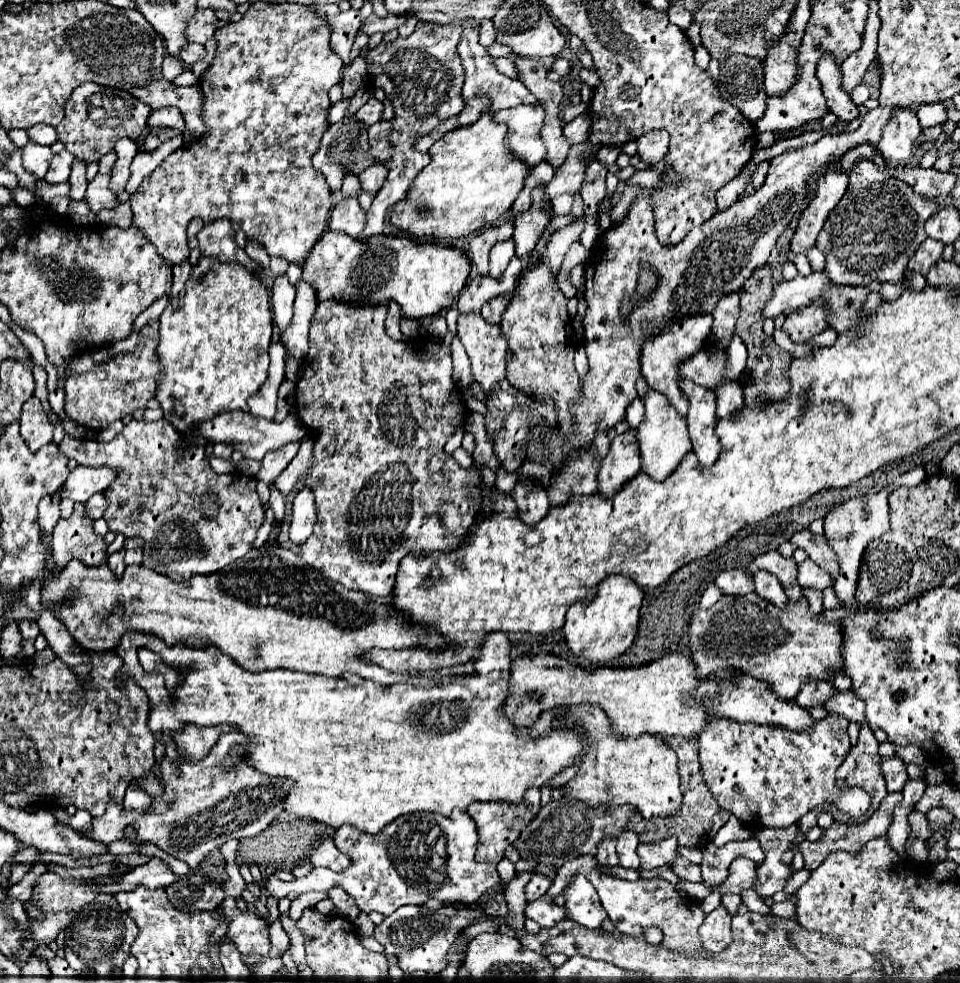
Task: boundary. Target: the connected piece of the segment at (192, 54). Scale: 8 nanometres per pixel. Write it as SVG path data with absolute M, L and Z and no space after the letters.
M189 44L183 48L183 52L179 54L179 58L189 66L189 64L195 64L197 60L205 58L205 46L201 44Z

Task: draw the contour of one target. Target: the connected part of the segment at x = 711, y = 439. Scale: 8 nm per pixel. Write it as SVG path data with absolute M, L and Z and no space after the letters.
M681 380L681 390L689 396L689 414L687 426L693 444L693 452L697 454L701 466L713 466L721 452L721 442L715 434L717 426L717 396L715 390L693 384L691 380Z

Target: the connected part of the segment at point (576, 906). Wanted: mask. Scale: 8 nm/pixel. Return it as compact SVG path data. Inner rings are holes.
M575 874L571 878L569 886L563 890L563 896L567 916L581 926L601 928L603 920L607 920L605 908L601 906L593 884L583 874Z

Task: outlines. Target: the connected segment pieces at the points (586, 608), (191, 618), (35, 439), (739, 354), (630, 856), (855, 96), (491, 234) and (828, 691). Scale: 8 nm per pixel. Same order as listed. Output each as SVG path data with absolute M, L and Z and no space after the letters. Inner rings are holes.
M617 574L601 580L591 600L579 600L567 610L563 626L567 646L573 650L573 654L589 660L591 664L603 664L617 658L633 644L637 636L641 600L643 590L639 590L637 582L633 582L631 578Z
M261 546L261 548L253 548L245 558L233 562L231 566L215 572L215 574L207 574L207 576L191 576L189 580L185 582L175 582L167 576L161 576L157 574L155 570L151 568L145 568L145 566L127 566L125 568L125 574L123 578L115 578L113 572L109 570L107 564L101 564L101 566L85 566L83 562L79 560L71 560L59 574L53 574L49 572L47 578L45 578L45 584L43 584L43 590L41 590L41 602L67 626L67 630L71 632L71 636L75 638L75 642L79 642L83 648L87 650L95 650L95 652L102 652L107 650L114 650L121 638L121 636L127 630L135 630L135 632L143 632L143 634L153 634L161 640L165 640L167 644L177 644L177 642L183 642L183 644L189 644L189 646L215 646L219 648L223 654L229 654L233 660L237 660L237 664L241 664L243 668L251 670L251 672L261 672L261 670L269 670L269 668L287 668L287 670L299 670L299 672L309 672L309 674L325 674L325 676L343 676L345 672L353 672L353 674L359 674L363 676L365 680L373 680L377 684L383 684L383 686L389 686L393 684L395 680L405 680L407 676L413 676L413 674L395 674L395 672L387 672L387 670L381 670L379 666L373 666L369 662L363 662L361 660L361 654L373 646L379 646L379 648L407 648L407 646L427 646L427 648L441 648L445 646L445 638L443 636L437 636L433 634L431 630L421 630L421 628L415 628L415 626L409 626L409 622L405 622L405 618L401 614L397 614L391 606L387 604L377 604L377 602L367 602L365 600L365 594L363 592L357 592L357 590L349 590L329 578L325 578L321 572L315 572L311 566L307 566L301 558L297 558L295 554L291 554L289 550L281 548L281 546ZM75 588L79 590L79 594L71 594L69 590Z
M37 396L29 398L23 404L19 422L21 422L21 436L31 446L33 452L37 452L37 448L41 448L43 444L49 444L53 440L53 426Z
M735 334L731 344L727 346L727 368L725 368L725 376L729 380L737 380L745 368L747 362L747 350L745 350L745 342Z
M633 830L617 836L617 852L619 852L619 858L621 858L619 864L623 868L639 868L637 846L639 846L639 838Z
M859 84L849 96L851 96L851 100L853 100L855 104L865 104L865 102L871 98L871 90L869 90L865 84Z
M503 220L501 224L489 226L471 238L469 254L471 254L471 260L477 266L481 276L489 274L489 252L491 252L491 248L497 242L509 240L511 236L513 236L513 220Z
M811 682L811 684L805 684L805 688L801 690L801 694L795 698L795 702L799 706L803 706L803 708L821 706L833 694L837 694L837 688L833 684L829 684L829 682Z

